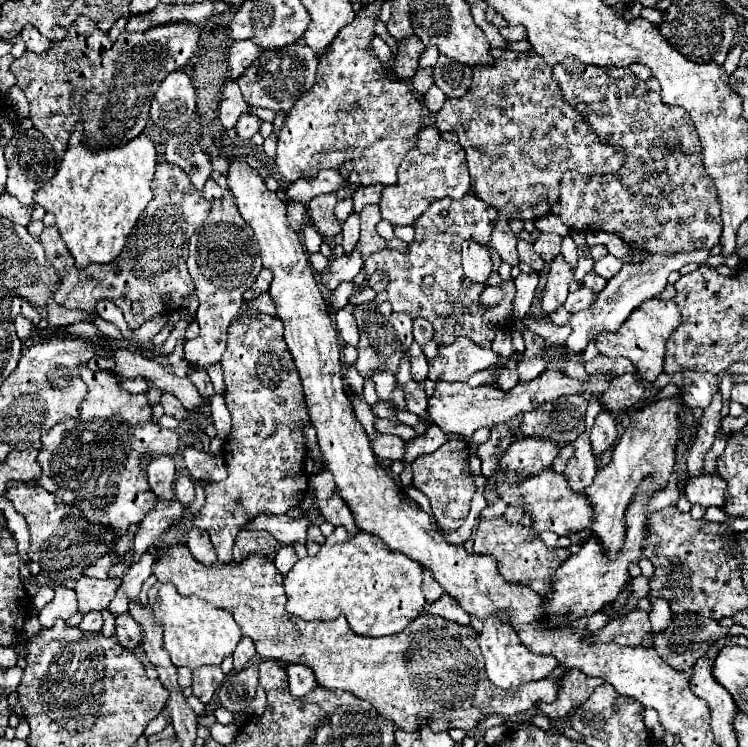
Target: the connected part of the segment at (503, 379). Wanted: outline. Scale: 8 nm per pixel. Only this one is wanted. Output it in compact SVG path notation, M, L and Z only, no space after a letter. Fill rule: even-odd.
M503 371L497 379L497 387L503 389L503 391L513 389L517 383L519 383L519 373L517 371Z

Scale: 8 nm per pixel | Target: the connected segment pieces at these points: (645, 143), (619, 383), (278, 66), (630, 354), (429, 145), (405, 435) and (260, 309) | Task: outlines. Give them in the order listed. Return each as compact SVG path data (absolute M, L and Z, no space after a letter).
M567 59L563 65L553 67L553 75L563 91L563 99L569 101L589 123L589 127L607 145L615 145L625 153L617 179L599 179L597 185L575 183L573 171L567 171L561 181L561 219L569 229L587 231L611 231L623 241L647 249L649 253L689 253L695 249L713 249L721 237L721 215L713 181L703 169L703 149L689 113L681 107L665 105L659 95L659 81L641 81L628 68L593 67L577 59Z
M625 373L619 377L613 377L613 381L609 383L609 389L605 389L605 393L601 393L601 401L605 405L605 409L609 409L609 413L619 413L623 409L629 409L633 405L637 405L643 399L655 397L657 391L655 389L647 389L637 381L637 375Z
M295 43L283 49L273 49L263 53L257 61L249 65L249 69L237 79L245 101L251 107L265 107L275 113L287 113L295 103L297 97L305 95L315 83L317 71L317 55L305 43Z
M649 299L649 301L645 301L645 305L635 309L633 315L629 315L625 325L621 325L621 329L617 333L601 333L595 341L595 345L607 357L629 359L637 367L639 375L643 375L643 379L655 381L663 373L665 343L667 343L669 335L677 329L679 323L681 323L681 313L679 313L677 305L673 305L673 301Z
M423 127L421 133L417 133L417 145L415 147L421 153L431 153L437 147L439 141L441 141L439 129L435 129L435 127Z
M377 419L375 421L375 429L381 431L381 433L389 433L389 435L397 435L401 437L403 441L411 441L417 437L415 429L405 425L405 423L399 423L399 421L387 421L387 419Z
M261 293L257 299L253 299L253 301L245 301L243 303L243 311L245 313L253 313L253 311L257 311L257 313L269 313L269 315L277 315L277 309L275 309L275 305L273 305L273 299L269 297L269 293Z

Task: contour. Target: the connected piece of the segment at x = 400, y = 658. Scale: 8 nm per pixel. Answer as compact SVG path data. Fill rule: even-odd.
M171 545L163 551L153 563L153 573L161 583L173 583L177 585L177 591L181 595L197 595L217 607L223 607L231 611L235 617L239 629L243 635L249 635L257 647L257 653L265 659L275 659L283 663L301 663L313 669L315 679L325 689L341 689L349 691L359 699L369 701L383 717L393 721L397 729L403 731L419 731L419 725L429 725L433 731L449 731L449 729L475 729L479 721L487 719L489 715L505 715L511 717L515 713L531 709L537 701L553 701L559 693L559 681L557 677L563 675L565 669L555 669L549 677L519 685L517 689L497 689L483 669L483 659L477 647L477 633L473 627L463 627L457 623L451 623L443 617L421 613L415 621L407 625L403 633L389 635L389 637L361 637L355 635L345 617L337 617L335 621L303 621L295 615L289 615L285 611L285 589L283 589L283 575L275 569L273 559L261 557L261 555L249 555L243 563L213 563L213 565L201 565L195 561L185 545Z

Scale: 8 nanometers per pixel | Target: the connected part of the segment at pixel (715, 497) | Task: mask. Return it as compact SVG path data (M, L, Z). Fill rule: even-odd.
M701 475L693 477L693 481L685 479L685 497L691 503L699 503L705 507L721 507L725 503L725 481L717 475Z

